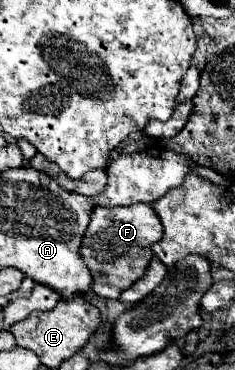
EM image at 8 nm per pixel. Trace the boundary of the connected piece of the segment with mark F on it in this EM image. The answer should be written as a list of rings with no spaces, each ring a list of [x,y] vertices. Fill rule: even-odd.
[[[135,203],[129,207],[97,207],[83,237],[83,259],[93,273],[93,291],[105,299],[119,299],[121,291],[143,277],[153,257],[151,245],[161,241],[163,225],[151,205]]]

